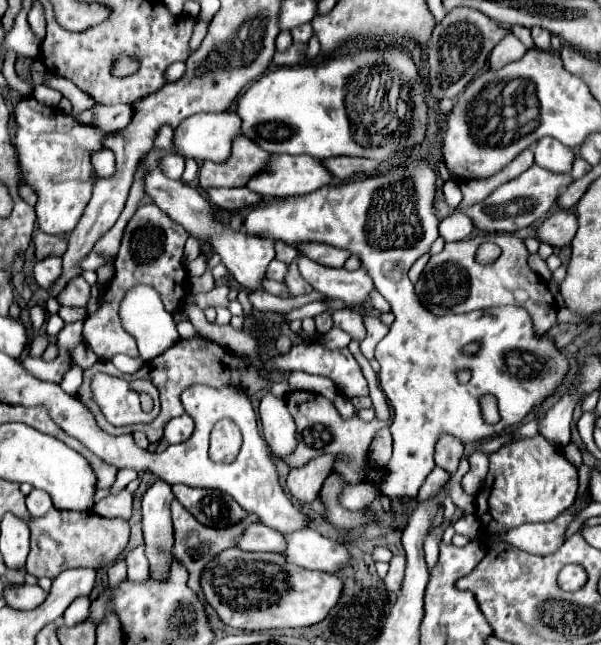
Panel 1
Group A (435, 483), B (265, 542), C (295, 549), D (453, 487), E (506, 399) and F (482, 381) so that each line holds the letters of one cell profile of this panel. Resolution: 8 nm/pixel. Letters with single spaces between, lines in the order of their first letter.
A
B
C
D
E F

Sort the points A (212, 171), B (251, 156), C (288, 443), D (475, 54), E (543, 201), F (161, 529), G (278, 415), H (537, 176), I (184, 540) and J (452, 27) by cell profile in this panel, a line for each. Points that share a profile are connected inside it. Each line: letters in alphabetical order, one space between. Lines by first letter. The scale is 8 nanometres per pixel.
A B
C G
D J
E H
F
I

